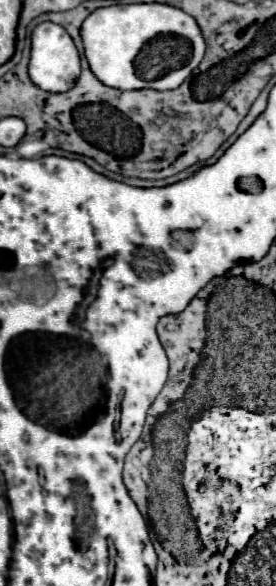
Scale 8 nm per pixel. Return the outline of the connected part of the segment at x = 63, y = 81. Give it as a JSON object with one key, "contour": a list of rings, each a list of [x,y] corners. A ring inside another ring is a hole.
{"contour":[[[39,23],[31,33],[31,61],[29,61],[29,77],[31,81],[47,93],[65,93],[79,79],[79,51],[73,45],[69,33],[57,23]]]}

